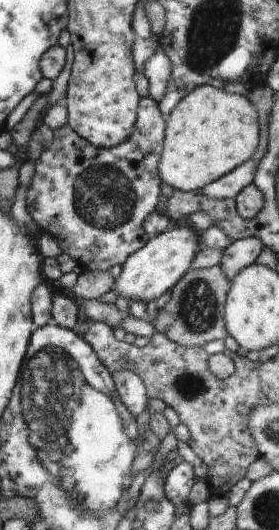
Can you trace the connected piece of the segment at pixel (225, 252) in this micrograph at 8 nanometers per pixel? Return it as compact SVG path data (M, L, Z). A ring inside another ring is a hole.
M257 237L242 238L229 243L222 250L220 267L223 274L231 282L244 268L256 262L263 248L263 243Z

